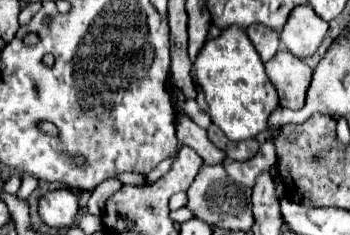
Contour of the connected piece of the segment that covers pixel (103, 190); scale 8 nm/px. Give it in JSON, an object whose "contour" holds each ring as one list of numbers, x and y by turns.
{"contour":[[110,178,110,180,106,180,104,184,100,184,100,186,92,192,92,196,90,196,90,212,92,212,94,216,100,216,102,210,104,210,106,198,112,196,112,192,116,192,120,186,122,186,122,182,120,182,118,178]]}

